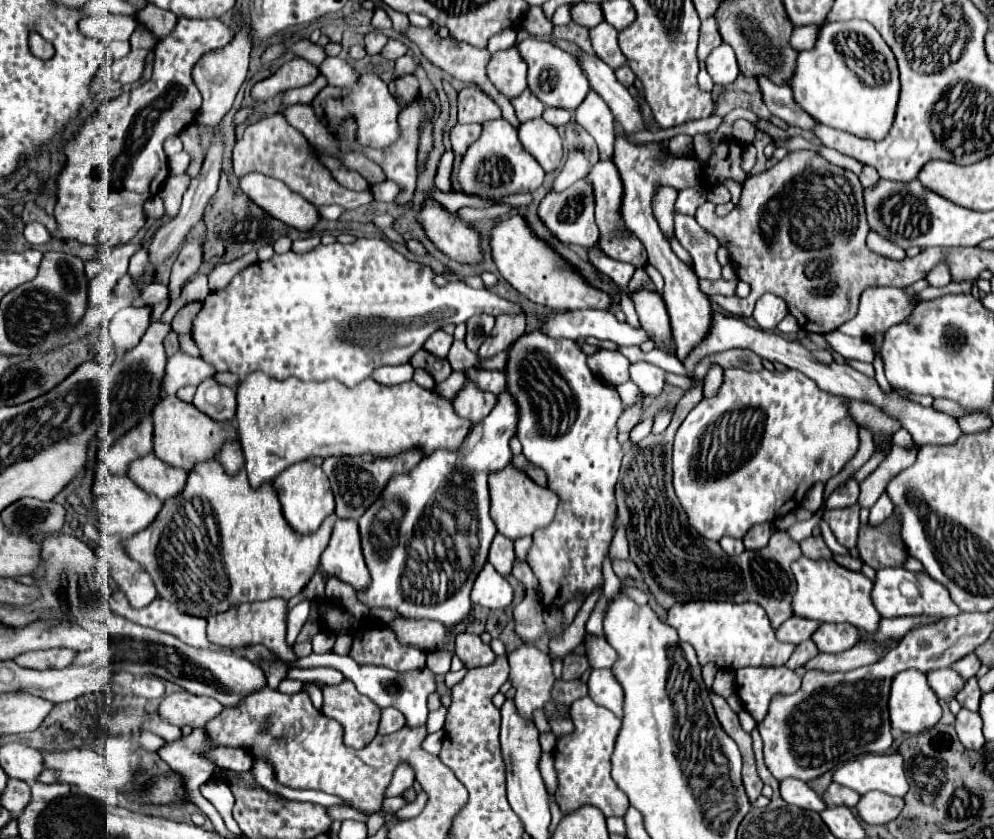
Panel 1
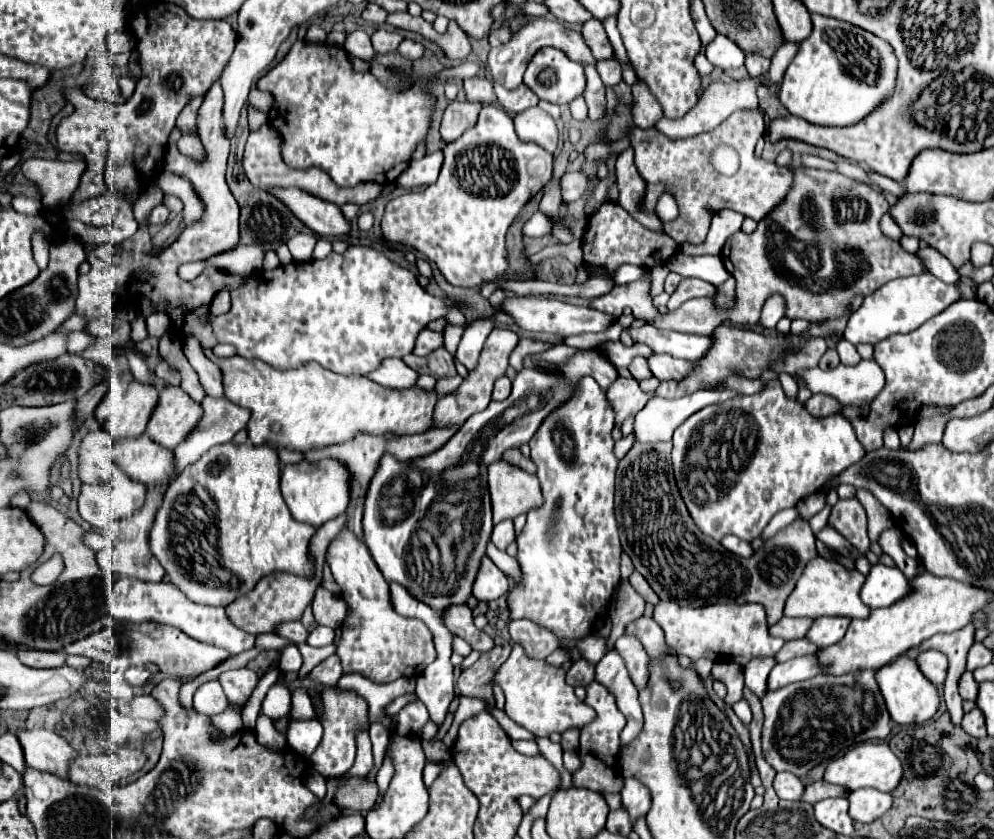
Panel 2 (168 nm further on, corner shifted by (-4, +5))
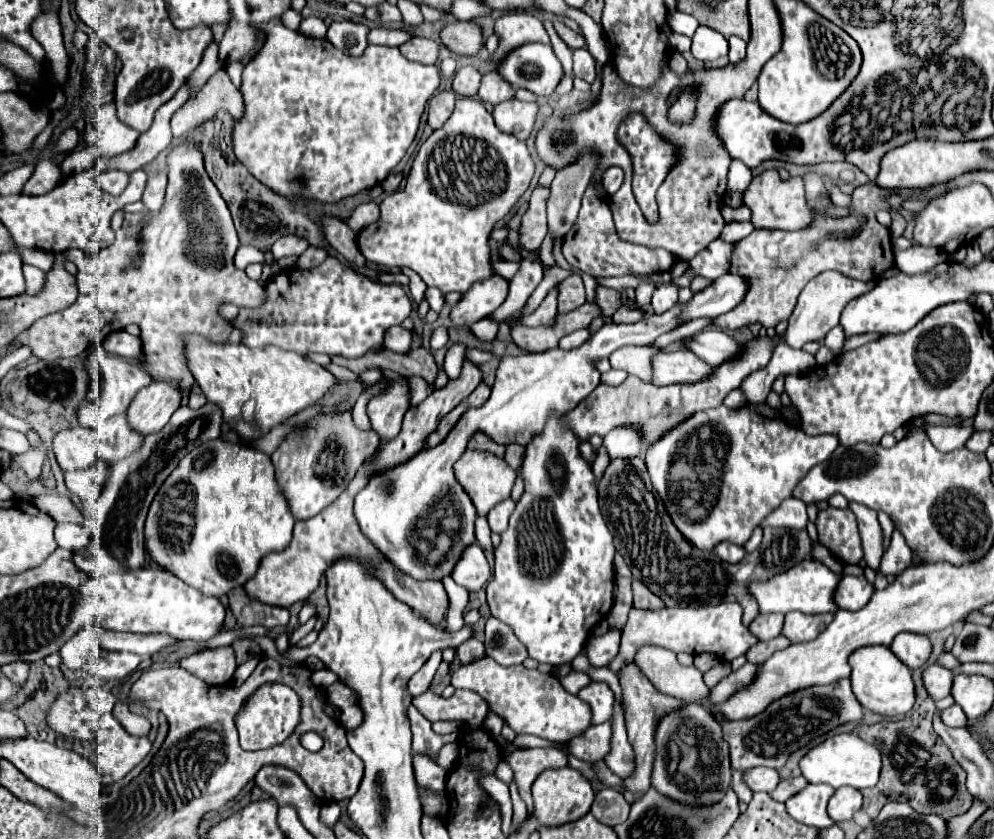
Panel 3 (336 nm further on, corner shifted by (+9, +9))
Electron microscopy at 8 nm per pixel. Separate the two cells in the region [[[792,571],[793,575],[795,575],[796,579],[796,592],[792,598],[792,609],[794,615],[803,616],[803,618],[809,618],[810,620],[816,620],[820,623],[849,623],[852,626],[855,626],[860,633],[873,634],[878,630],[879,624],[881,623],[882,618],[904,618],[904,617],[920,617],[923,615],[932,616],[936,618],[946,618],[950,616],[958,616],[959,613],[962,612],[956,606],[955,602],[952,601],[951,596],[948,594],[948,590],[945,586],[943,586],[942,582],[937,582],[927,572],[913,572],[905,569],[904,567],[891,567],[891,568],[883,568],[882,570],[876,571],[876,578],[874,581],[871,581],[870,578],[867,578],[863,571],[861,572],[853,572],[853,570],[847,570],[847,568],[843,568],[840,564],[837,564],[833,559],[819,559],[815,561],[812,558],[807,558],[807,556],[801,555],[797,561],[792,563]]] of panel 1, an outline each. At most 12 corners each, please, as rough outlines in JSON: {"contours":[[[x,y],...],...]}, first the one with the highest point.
{"contours":[[[833,559],[791,568],[794,615],[873,634],[874,581]],[[904,567],[876,571],[882,618],[962,612],[942,582]]]}

